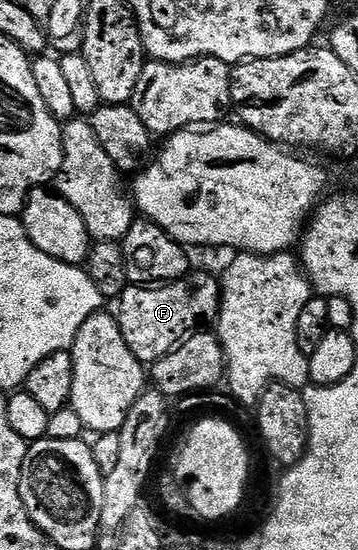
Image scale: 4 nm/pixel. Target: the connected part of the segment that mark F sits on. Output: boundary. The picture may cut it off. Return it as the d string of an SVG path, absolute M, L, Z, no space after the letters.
M195 273L182 277L178 281L169 281L155 287L129 285L120 294L118 298L120 330L126 339L126 347L130 347L132 354L142 363L154 363L158 359L162 359L172 352L181 341L205 327L211 326L217 320L220 314L221 282L215 276L212 278L208 273Z

